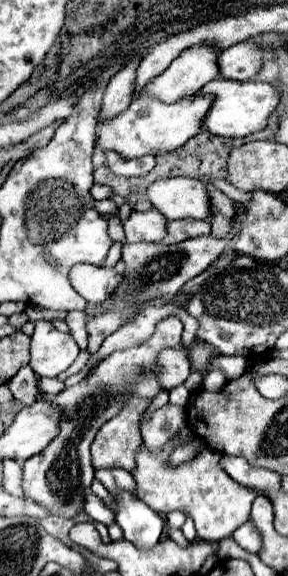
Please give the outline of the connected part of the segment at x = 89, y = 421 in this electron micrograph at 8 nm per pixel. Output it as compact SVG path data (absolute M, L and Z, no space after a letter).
M168 317L157 323L155 333L149 341L143 341L131 349L115 351L99 365L95 365L83 381L73 387L63 389L55 395L53 405L61 411L59 435L47 445L41 453L33 455L23 463L23 493L35 503L49 509L53 515L73 517L83 511L85 491L93 481L93 463L89 445L93 443L97 431L103 423L119 413L123 403L131 395L141 395L143 399L155 399L163 387L159 387L159 379L155 379L155 359L159 351L167 347L183 347L181 335L183 323L177 317Z

